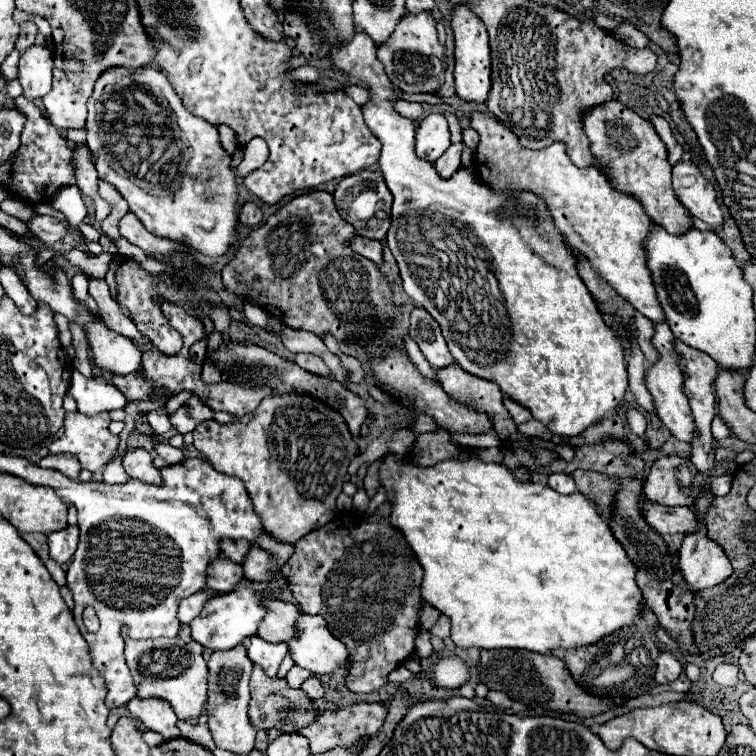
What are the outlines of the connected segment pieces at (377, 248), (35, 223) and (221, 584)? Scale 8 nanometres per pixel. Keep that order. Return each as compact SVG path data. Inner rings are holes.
M356 236L352 240L352 248L362 254L364 258L372 260L374 264L382 264L384 262L384 256L382 256L382 244L378 240L370 240L370 238L362 238L362 236Z
M32 214L32 218L26 222L32 236L42 240L44 244L54 244L66 236L66 224L52 216Z
M220 556L208 568L208 586L216 592L232 592L244 580L242 566Z

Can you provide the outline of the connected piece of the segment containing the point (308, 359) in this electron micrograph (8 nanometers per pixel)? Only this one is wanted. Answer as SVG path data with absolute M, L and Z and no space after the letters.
M296 354L296 364L302 368L302 370L308 370L316 376L322 376L322 378L330 378L330 372L328 372L328 366L314 354Z

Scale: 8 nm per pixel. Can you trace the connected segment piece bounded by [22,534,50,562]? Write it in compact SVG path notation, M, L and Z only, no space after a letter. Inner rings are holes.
M24 534L22 538L34 548L34 552L40 556L42 562L46 562L50 558L48 556L48 536L44 536L44 534Z

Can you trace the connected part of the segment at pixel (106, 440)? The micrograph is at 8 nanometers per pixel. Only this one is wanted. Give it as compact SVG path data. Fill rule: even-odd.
M66 414L64 434L50 444L50 452L72 454L78 458L82 468L96 472L110 460L118 446L118 436L108 430L108 424L108 414Z

